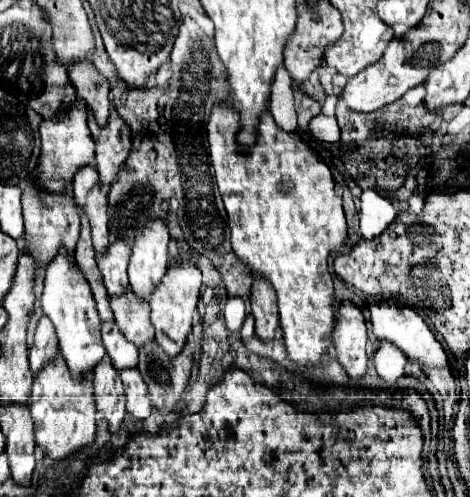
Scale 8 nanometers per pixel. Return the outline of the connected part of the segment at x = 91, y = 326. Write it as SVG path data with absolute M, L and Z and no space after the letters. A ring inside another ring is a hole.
M64 247L56 253L56 259L46 267L44 275L44 291L40 297L40 305L44 313L52 319L58 335L60 351L68 363L68 369L80 377L94 369L104 357L104 343L100 339L100 317L96 315L96 303L92 299L92 291L80 267L76 267L76 257L64 251Z

